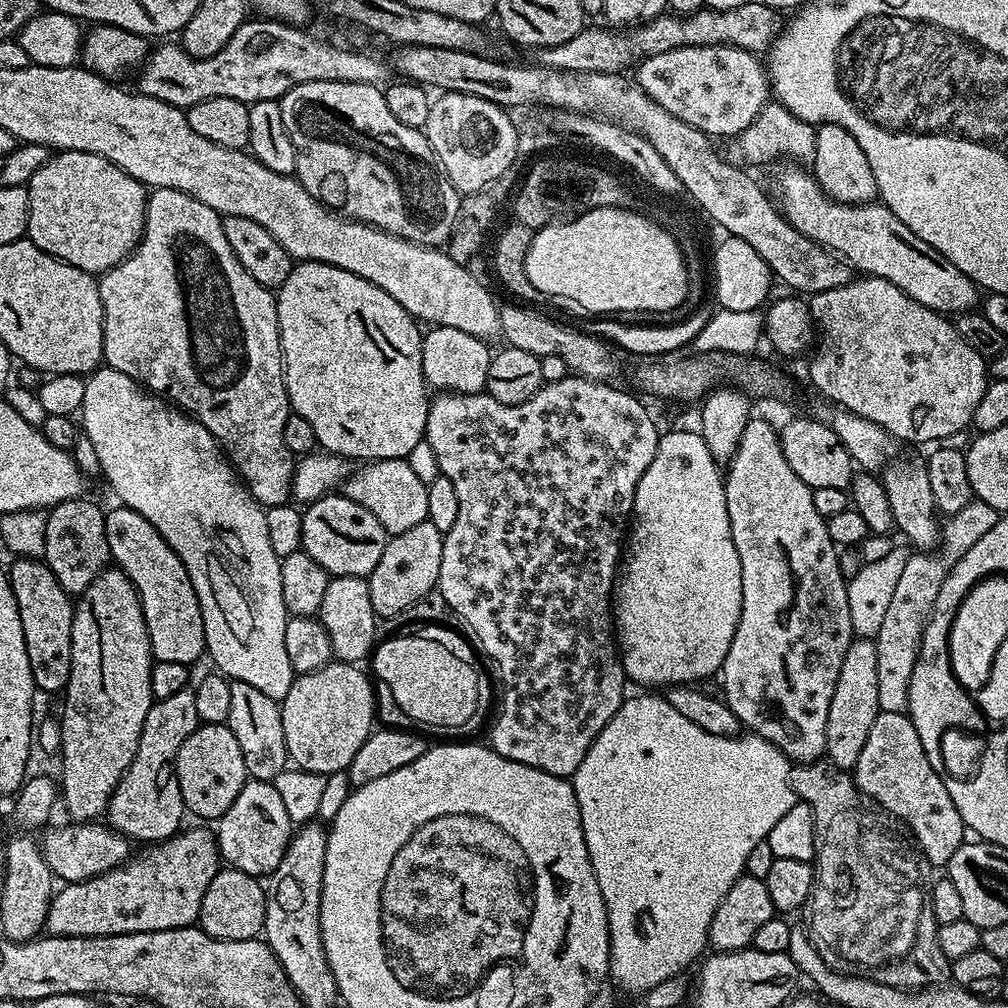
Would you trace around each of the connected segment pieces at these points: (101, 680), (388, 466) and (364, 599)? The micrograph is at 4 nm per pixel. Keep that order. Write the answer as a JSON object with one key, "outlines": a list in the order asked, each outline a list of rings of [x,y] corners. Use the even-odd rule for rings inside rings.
{"outlines":[[[[109,566],[103,572],[86,586],[84,592],[79,593],[78,599],[74,604],[72,614],[72,669],[70,670],[70,682],[66,689],[64,700],[64,717],[59,717],[61,730],[61,744],[58,751],[60,758],[60,776],[58,775],[58,784],[62,789],[62,808],[69,812],[71,819],[76,822],[92,822],[97,818],[103,817],[108,811],[108,803],[112,800],[114,790],[118,782],[126,774],[130,762],[134,762],[134,754],[138,750],[138,742],[142,738],[142,730],[146,722],[146,714],[150,714],[153,706],[152,691],[150,690],[150,674],[154,657],[152,647],[150,646],[150,634],[146,630],[146,618],[142,614],[142,602],[136,593],[136,587],[130,582],[130,578],[125,572],[120,571],[115,566]]],[[[407,459],[374,460],[357,467],[352,475],[344,481],[342,494],[368,510],[388,531],[389,537],[410,530],[410,526],[418,526],[418,522],[428,519],[426,514],[426,490],[428,485],[425,477],[420,477],[408,465]]],[[[334,576],[331,577],[326,586],[326,594],[322,597],[322,606],[318,613],[318,619],[326,634],[330,638],[332,655],[340,662],[364,662],[369,659],[374,645],[377,643],[376,624],[378,628],[378,617],[374,606],[370,606],[370,586],[367,579],[362,576]]]]}

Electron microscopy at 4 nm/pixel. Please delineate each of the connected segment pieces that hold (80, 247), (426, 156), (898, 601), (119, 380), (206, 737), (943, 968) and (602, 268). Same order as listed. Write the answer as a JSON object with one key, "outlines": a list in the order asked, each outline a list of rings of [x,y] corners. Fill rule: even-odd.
{"outlines":[[[[57,151],[41,166],[38,174],[30,178],[26,187],[30,202],[27,239],[46,254],[70,266],[78,266],[78,270],[83,272],[103,274],[116,264],[121,264],[135,250],[144,234],[144,215],[149,198],[145,185],[138,183],[104,156],[89,152]]],[[[325,80],[306,82],[291,88],[279,101],[282,122],[286,122],[286,130],[290,130],[296,147],[294,175],[315,200],[349,220],[373,224],[416,244],[447,245],[458,218],[461,193],[445,174],[423,131],[402,126],[402,122],[390,114],[390,106],[386,106],[384,93],[377,85]]],[[[975,498],[969,501],[969,504],[961,503],[956,512],[949,515],[943,523],[940,550],[943,550],[949,560],[924,558],[925,555],[920,552],[911,553],[901,577],[898,578],[893,601],[890,602],[885,617],[882,618],[882,625],[879,626],[879,632],[874,638],[877,655],[878,704],[881,712],[907,711],[910,676],[913,673],[914,662],[917,661],[921,635],[931,617],[938,590],[941,589],[952,562],[962,554],[966,554],[966,550],[970,550],[970,546],[974,546],[974,542],[978,542],[978,538],[982,538],[982,534],[987,534],[1001,518],[1001,513],[997,512],[994,506]]],[[[101,366],[85,379],[85,393],[78,411],[78,420],[82,425],[83,435],[94,442],[94,451],[98,453],[98,462],[103,479],[108,479],[112,492],[117,496],[123,507],[134,510],[166,538],[166,542],[178,554],[178,558],[186,566],[186,574],[190,574],[190,582],[198,594],[198,602],[202,610],[202,622],[204,623],[204,647],[207,659],[212,659],[216,666],[215,671],[225,676],[229,681],[247,682],[266,694],[266,698],[277,702],[283,702],[286,694],[290,694],[290,686],[294,679],[294,673],[290,666],[290,657],[286,654],[286,626],[290,614],[286,610],[286,602],[282,598],[282,570],[280,569],[281,557],[274,554],[270,546],[270,534],[266,530],[266,511],[248,491],[247,484],[240,479],[240,473],[232,466],[231,460],[224,455],[224,450],[206,426],[193,420],[187,412],[173,406],[169,401],[147,391],[143,384],[139,384],[134,378],[122,374],[118,370],[107,366]]],[[[201,723],[193,732],[189,732],[186,742],[180,744],[174,771],[182,790],[185,809],[191,815],[193,812],[211,822],[219,821],[220,816],[230,810],[234,798],[238,798],[242,786],[249,779],[238,738],[234,738],[227,723]]],[[[827,759],[813,760],[810,764],[796,764],[790,774],[790,786],[794,790],[797,801],[808,804],[814,814],[816,858],[812,889],[802,909],[802,915],[804,915],[802,924],[808,929],[808,941],[814,946],[814,950],[818,950],[822,962],[826,962],[826,966],[830,966],[835,972],[842,973],[843,976],[861,976],[879,984],[905,990],[919,990],[929,986],[943,985],[950,976],[950,961],[946,958],[946,954],[942,954],[942,946],[938,946],[938,934],[936,933],[938,925],[932,913],[932,903],[930,902],[934,883],[934,875],[932,876],[934,865],[920,851],[907,827],[862,792],[860,787],[856,785],[855,779],[845,769],[834,766]]],[[[602,208],[579,213],[575,218],[568,218],[565,224],[553,222],[541,228],[533,235],[528,253],[526,254],[526,274],[530,282],[534,282],[536,289],[545,297],[561,296],[564,300],[573,300],[580,308],[592,312],[588,314],[620,314],[616,312],[672,312],[683,305],[688,294],[687,266],[685,256],[680,252],[679,242],[675,235],[663,223],[655,219],[639,216],[638,211],[631,208]]]]}

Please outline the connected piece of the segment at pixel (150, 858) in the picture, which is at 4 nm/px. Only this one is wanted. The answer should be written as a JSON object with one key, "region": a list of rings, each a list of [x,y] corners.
{"region":[[[187,828],[100,876],[65,883],[53,895],[44,923],[47,935],[117,936],[193,927],[200,919],[202,897],[222,867],[222,857],[209,829]]]}

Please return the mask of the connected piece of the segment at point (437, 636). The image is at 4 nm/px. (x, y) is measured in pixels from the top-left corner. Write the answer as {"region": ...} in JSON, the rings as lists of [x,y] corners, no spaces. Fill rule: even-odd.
{"region":[[[429,624],[427,626],[421,627],[419,630],[413,631],[416,632],[413,636],[404,636],[408,634],[392,634],[389,640],[381,639],[379,643],[375,645],[374,651],[370,656],[370,665],[372,664],[371,671],[374,673],[376,680],[381,680],[386,682],[386,686],[390,686],[391,692],[394,693],[394,699],[398,701],[398,706],[402,706],[402,710],[405,712],[410,719],[412,719],[413,725],[419,726],[421,729],[424,728],[433,728],[436,732],[445,732],[445,737],[448,738],[468,738],[471,732],[476,732],[480,728],[480,723],[484,720],[484,715],[488,712],[488,703],[493,703],[494,700],[494,688],[488,685],[488,676],[479,668],[476,664],[471,664],[468,659],[472,656],[473,645],[463,640],[456,632],[451,632],[448,629],[448,626],[441,626],[439,624]]]}

